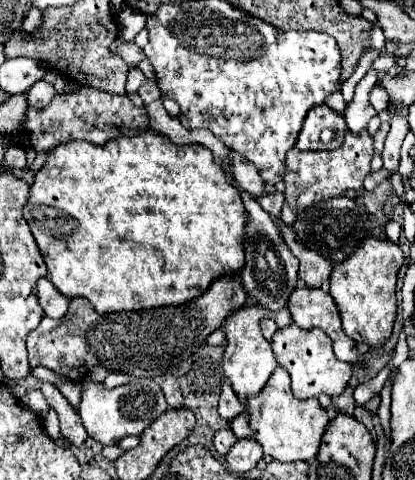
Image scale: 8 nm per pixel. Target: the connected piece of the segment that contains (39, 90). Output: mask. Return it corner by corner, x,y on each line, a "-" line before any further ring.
38,81
38,83
34,83
28,91
26,91
26,97
28,97
28,105
30,107
40,107
40,109
44,109
44,105
48,105
52,99
54,99
54,95
56,95
56,91
54,91
54,87
50,85
50,83
46,83
46,81

